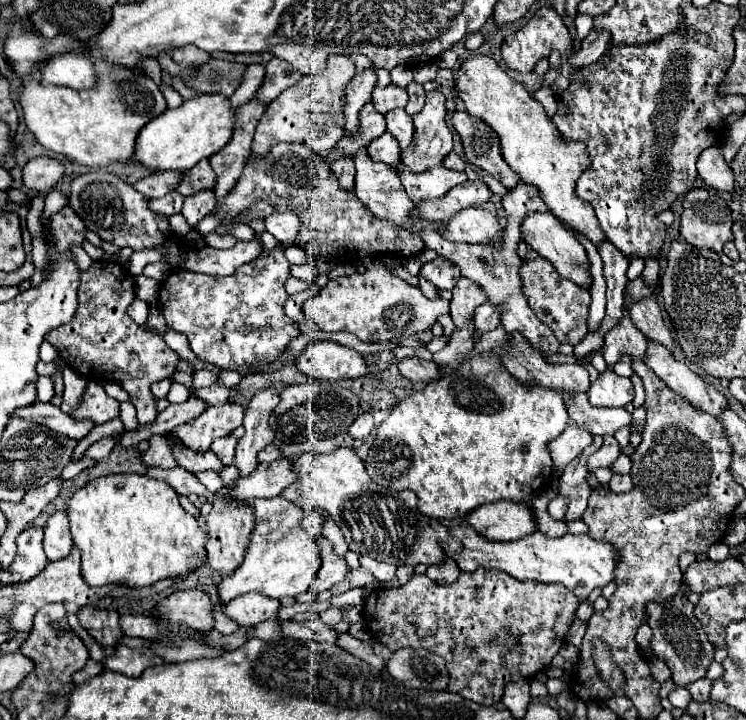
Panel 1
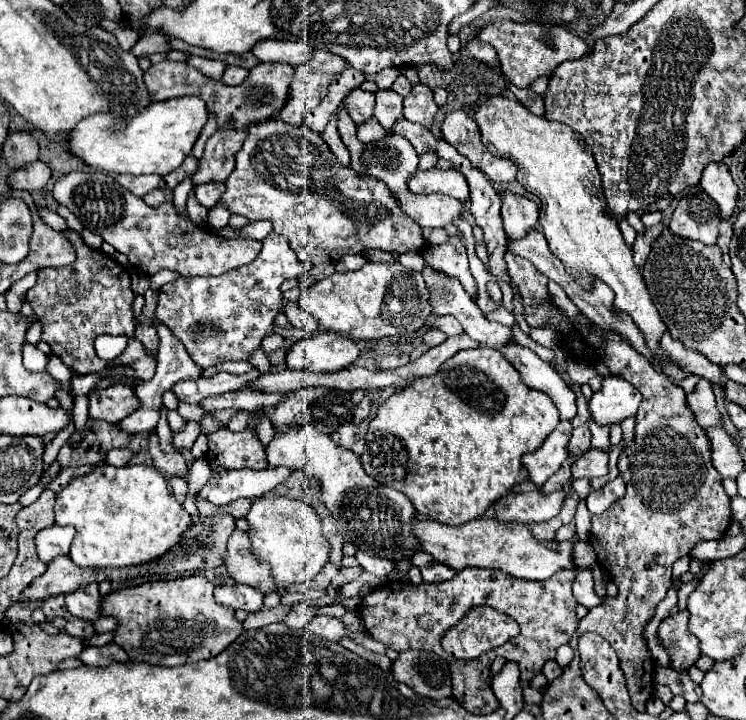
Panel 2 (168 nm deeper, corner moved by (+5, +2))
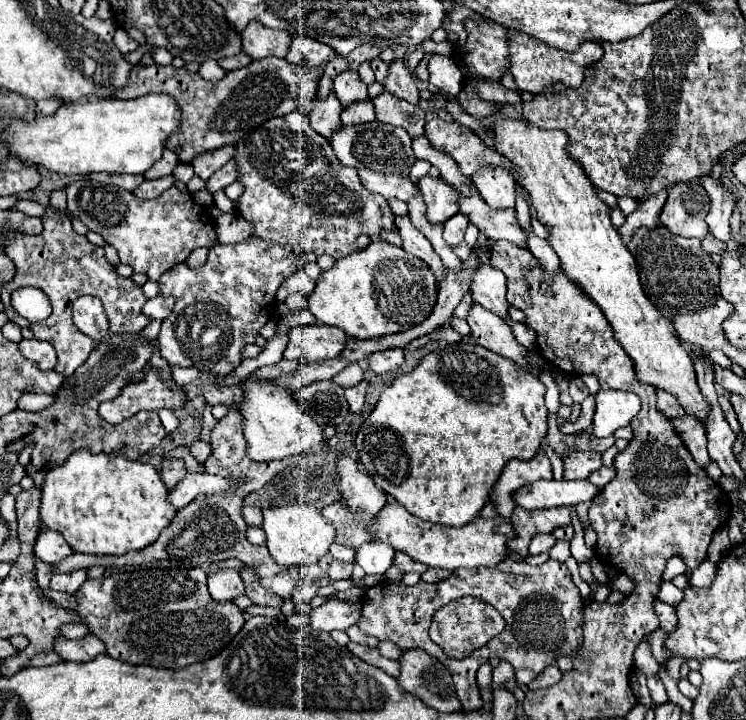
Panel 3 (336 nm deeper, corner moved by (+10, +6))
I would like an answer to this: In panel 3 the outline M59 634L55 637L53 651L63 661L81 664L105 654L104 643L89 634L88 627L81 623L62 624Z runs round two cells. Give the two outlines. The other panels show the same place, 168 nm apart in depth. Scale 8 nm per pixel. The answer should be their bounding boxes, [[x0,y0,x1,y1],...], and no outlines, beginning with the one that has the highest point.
[[59,623,89,639],[53,635,105,663]]

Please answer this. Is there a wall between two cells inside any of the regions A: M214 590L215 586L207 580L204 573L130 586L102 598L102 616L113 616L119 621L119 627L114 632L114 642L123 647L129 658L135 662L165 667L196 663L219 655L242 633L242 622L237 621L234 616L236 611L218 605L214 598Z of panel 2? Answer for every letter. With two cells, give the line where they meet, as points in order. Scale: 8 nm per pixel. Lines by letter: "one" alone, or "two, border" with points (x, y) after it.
A: one

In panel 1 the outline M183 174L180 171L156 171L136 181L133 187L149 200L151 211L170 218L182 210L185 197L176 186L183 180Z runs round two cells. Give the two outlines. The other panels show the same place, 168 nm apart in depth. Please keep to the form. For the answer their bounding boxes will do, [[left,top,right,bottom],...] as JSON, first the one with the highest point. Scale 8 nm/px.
[[133,171,183,200],[148,190,184,216]]

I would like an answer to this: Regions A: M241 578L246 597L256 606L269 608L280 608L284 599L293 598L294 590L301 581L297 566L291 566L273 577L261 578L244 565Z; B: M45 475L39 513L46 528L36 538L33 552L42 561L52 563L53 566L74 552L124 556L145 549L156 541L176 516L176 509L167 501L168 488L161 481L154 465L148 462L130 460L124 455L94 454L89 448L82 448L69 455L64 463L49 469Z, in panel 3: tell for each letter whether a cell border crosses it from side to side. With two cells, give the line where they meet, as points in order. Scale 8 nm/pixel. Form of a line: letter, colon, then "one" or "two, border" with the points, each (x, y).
A: two, border (260, 577), (259, 582), (266, 588), (270, 588), (282, 600)
B: two, border (46, 528), (57, 531), (74, 551)

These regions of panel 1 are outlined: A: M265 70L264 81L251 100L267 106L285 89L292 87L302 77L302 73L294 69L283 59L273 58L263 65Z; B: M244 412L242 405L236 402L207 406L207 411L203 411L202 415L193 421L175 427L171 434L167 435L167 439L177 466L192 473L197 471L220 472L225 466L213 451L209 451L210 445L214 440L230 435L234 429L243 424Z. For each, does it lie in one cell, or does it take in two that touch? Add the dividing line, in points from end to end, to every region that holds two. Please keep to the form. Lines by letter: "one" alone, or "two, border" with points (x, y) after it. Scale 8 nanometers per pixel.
A: one
B: two, border (170, 435), (191, 449), (208, 451)

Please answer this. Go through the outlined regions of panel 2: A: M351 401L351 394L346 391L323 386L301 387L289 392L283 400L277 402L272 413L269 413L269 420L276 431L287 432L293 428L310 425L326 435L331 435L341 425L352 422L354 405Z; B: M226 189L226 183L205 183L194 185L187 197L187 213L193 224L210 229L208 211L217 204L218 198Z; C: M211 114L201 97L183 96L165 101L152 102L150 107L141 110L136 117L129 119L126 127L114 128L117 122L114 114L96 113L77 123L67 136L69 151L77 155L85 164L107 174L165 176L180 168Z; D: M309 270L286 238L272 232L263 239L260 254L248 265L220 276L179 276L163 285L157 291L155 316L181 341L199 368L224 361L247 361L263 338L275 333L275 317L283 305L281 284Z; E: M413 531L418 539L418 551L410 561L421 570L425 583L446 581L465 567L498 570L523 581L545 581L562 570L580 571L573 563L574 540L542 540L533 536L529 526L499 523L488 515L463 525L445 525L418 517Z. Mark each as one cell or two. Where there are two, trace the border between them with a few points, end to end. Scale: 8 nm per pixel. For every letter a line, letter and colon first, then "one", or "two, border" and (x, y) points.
A: one
B: two, border (193, 189), (194, 198), (209, 209)
C: one
D: one
E: two, border (418, 550), (421, 549), (428, 552), (438, 562), (448, 565), (457, 572)

